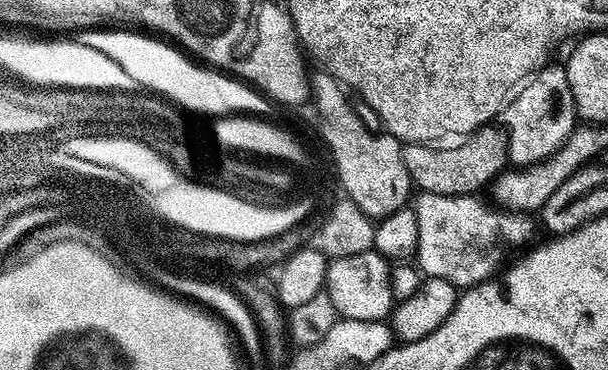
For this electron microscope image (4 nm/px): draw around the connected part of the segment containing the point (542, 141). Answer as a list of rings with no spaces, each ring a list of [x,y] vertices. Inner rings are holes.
[[[553,62],[536,73],[502,112],[501,122],[509,133],[509,159],[514,165],[525,167],[554,153],[577,124],[576,108],[564,65]]]

